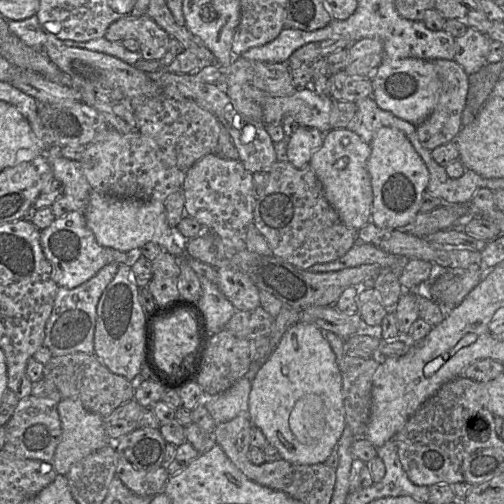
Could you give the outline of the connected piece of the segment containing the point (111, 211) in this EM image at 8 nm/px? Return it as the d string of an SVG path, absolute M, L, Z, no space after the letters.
M92 190L84 217L100 246L125 252L133 262L142 256L140 248L148 242L158 244L176 258L186 256L185 244L189 239L179 238L175 229L169 227L164 204L160 201L115 197Z

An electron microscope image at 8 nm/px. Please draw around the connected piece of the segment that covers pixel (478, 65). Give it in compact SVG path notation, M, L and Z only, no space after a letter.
M468 27L464 35L455 38L455 56L464 71L470 75L488 64L491 39L478 30Z

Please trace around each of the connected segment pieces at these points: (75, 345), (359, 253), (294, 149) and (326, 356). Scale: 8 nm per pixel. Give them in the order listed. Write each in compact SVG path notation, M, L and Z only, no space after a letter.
M112 262L80 286L58 287L51 315L46 322L43 342L43 346L50 349L53 357L77 352L94 354L97 305L104 290L116 275L118 267L119 263Z
M357 239L350 250L341 258L328 263L315 264L307 271L323 273L373 263L380 263L384 268L390 268L402 256L387 253L372 244Z
M299 126L288 138L288 161L297 169L304 168L322 146L324 133L316 128Z
M297 322L282 336L278 346L263 363L254 379L248 398L252 427L259 428L269 444L288 462L312 465L324 463L338 443L345 425L342 373L324 332L316 325Z

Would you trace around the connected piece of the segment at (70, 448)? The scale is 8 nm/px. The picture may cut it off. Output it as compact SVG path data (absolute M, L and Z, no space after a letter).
M64 398L57 404L57 408L62 425L62 435L55 450L53 465L58 474L66 476L74 463L108 444L116 449L117 439L110 439L106 434L104 417L86 410L80 400Z

